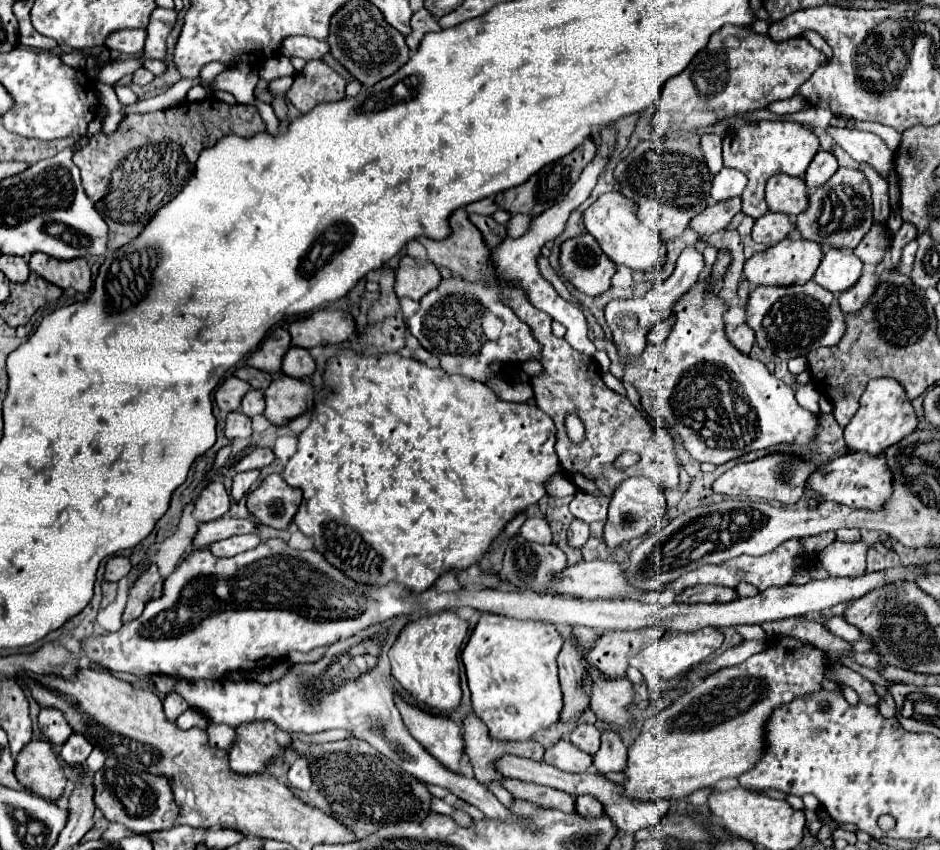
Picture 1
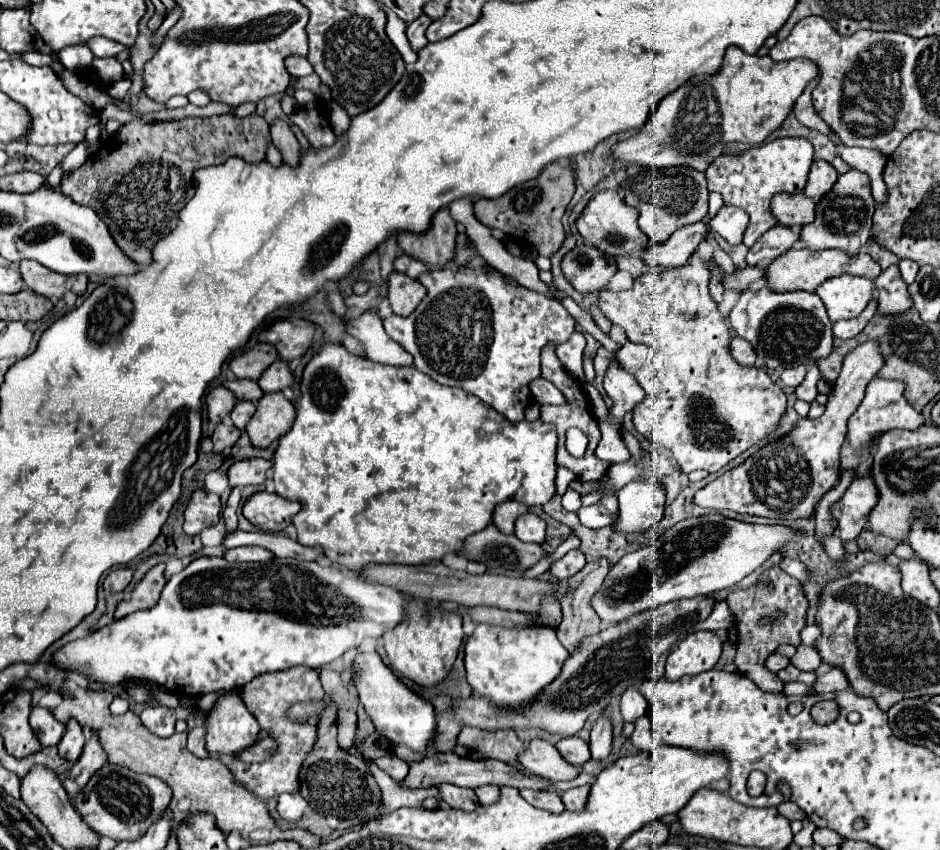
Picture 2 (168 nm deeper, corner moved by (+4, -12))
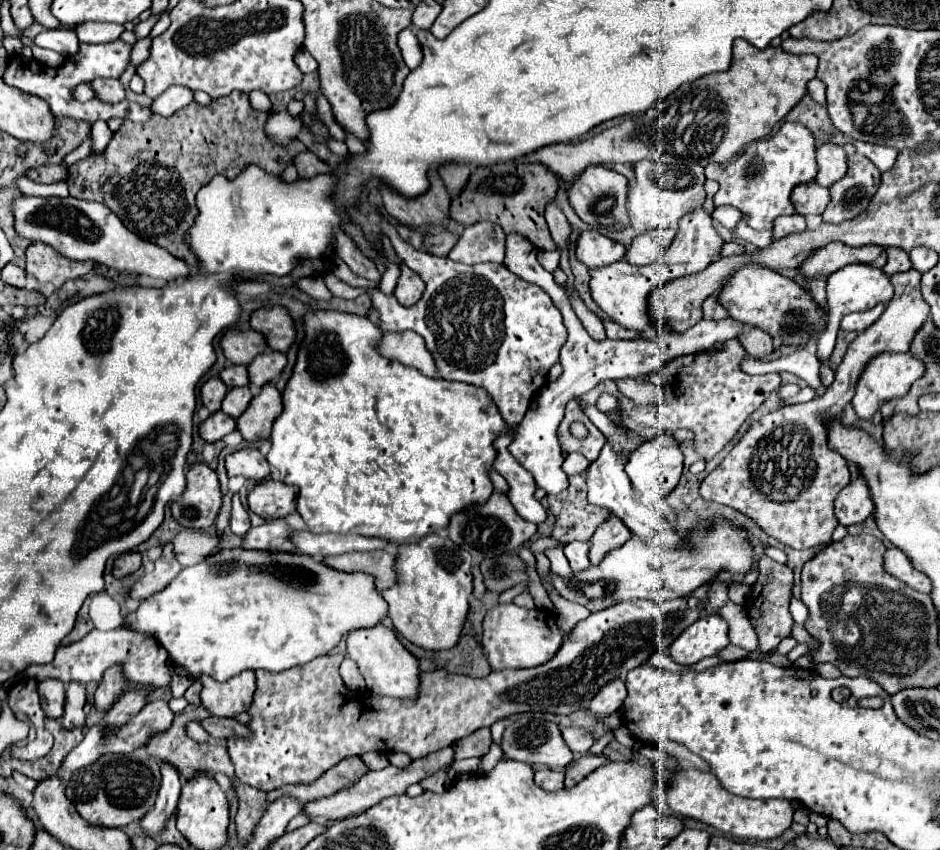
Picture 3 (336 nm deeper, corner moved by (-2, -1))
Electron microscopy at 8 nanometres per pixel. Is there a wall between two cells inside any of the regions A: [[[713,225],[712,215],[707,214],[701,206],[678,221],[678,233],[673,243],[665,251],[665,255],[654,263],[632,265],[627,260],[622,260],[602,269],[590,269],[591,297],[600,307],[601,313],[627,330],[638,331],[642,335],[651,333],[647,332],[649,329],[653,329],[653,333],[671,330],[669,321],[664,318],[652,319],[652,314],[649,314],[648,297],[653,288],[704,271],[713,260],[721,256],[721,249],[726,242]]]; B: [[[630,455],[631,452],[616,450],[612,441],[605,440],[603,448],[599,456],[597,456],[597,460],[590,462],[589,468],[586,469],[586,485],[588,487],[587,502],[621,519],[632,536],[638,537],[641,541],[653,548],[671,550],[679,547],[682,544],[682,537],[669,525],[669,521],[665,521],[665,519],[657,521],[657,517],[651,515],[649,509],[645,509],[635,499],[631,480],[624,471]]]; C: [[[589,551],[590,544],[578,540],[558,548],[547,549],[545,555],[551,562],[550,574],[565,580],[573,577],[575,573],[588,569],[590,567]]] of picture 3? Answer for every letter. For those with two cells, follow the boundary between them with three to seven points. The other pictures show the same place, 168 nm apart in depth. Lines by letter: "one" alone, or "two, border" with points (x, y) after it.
A: one
B: one
C: two, border (563, 546), (562, 551), (573, 574)

